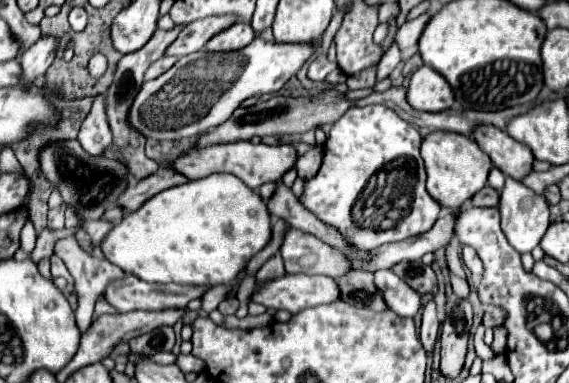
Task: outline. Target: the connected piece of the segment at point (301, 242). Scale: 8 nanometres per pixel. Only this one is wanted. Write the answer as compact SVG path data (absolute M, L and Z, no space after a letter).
M290 229L280 247L286 273L344 277L352 271L352 261L310 233Z

